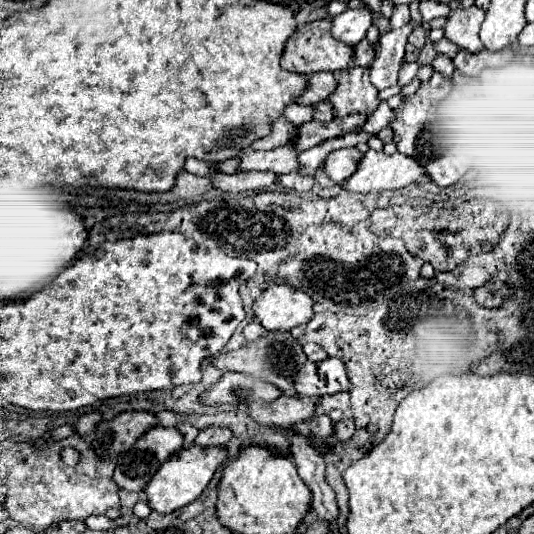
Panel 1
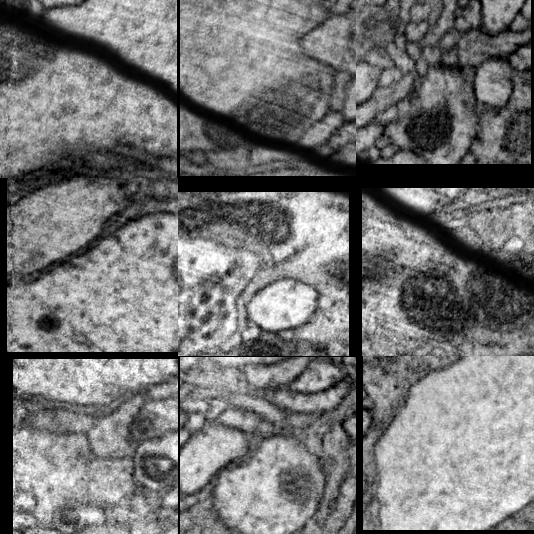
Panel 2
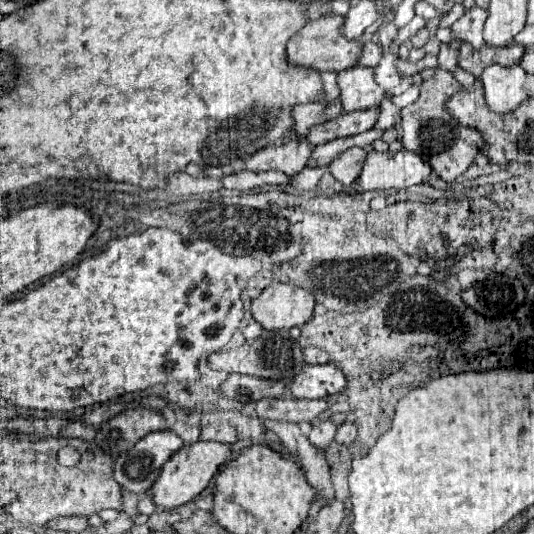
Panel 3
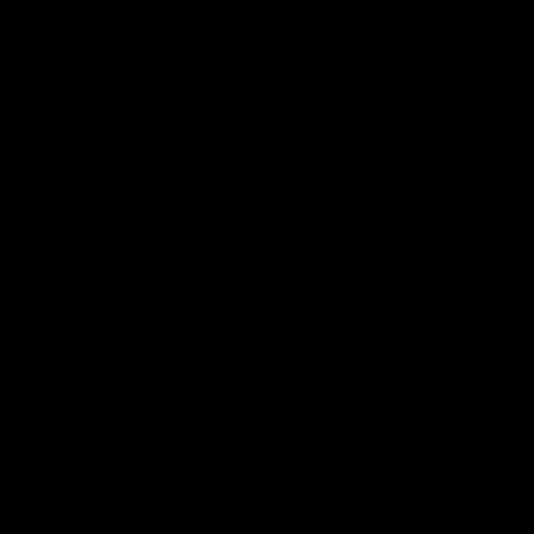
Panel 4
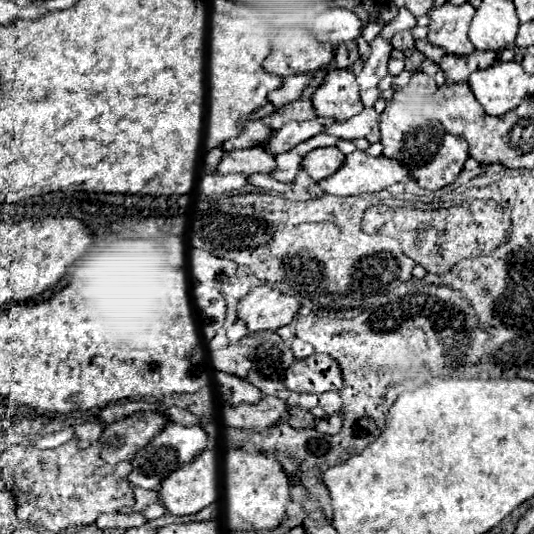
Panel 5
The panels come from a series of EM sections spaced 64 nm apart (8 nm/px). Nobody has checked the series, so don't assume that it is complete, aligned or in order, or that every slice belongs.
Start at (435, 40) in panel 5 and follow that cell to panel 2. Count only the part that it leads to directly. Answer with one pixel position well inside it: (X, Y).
(472, 14)

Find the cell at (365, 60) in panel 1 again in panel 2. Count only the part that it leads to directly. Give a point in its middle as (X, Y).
(379, 57)

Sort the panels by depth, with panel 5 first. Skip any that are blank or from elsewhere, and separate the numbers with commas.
5, 1, 3, 2

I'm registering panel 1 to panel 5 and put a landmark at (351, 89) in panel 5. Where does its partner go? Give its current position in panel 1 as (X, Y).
(363, 89)

